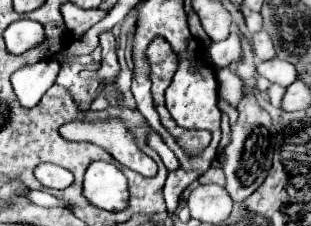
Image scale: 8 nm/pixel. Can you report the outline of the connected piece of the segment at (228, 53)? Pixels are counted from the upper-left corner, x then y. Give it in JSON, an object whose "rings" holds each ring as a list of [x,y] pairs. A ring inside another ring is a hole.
{"rings":[[[232,32],[228,40],[210,44],[208,54],[210,54],[210,58],[212,58],[212,62],[214,62],[216,66],[230,66],[232,62],[238,62],[240,56],[242,56],[242,48],[240,48],[240,38],[238,38],[238,34]]]}

